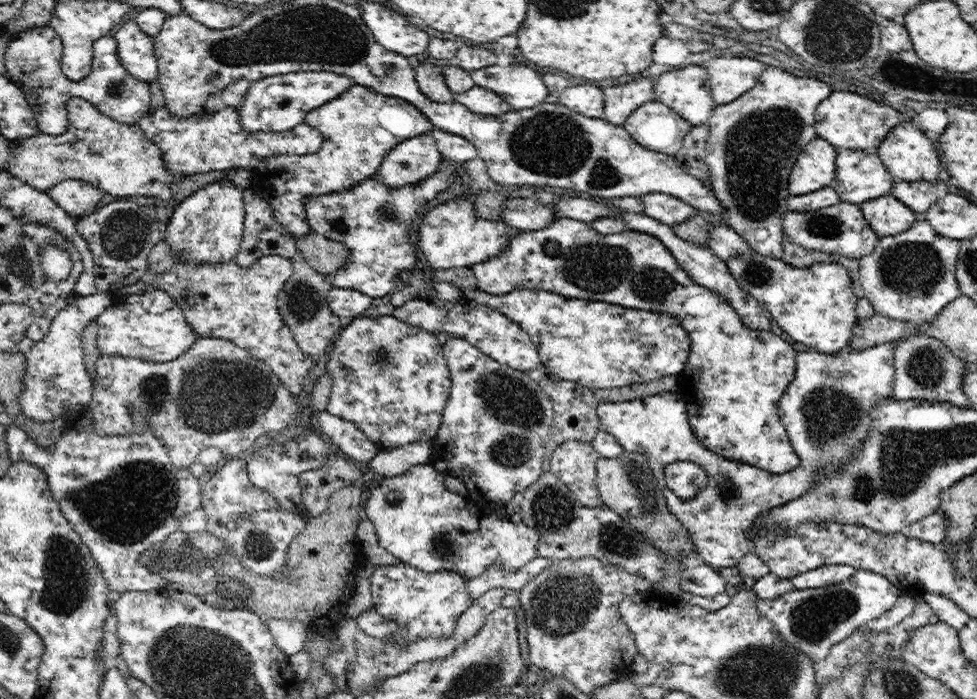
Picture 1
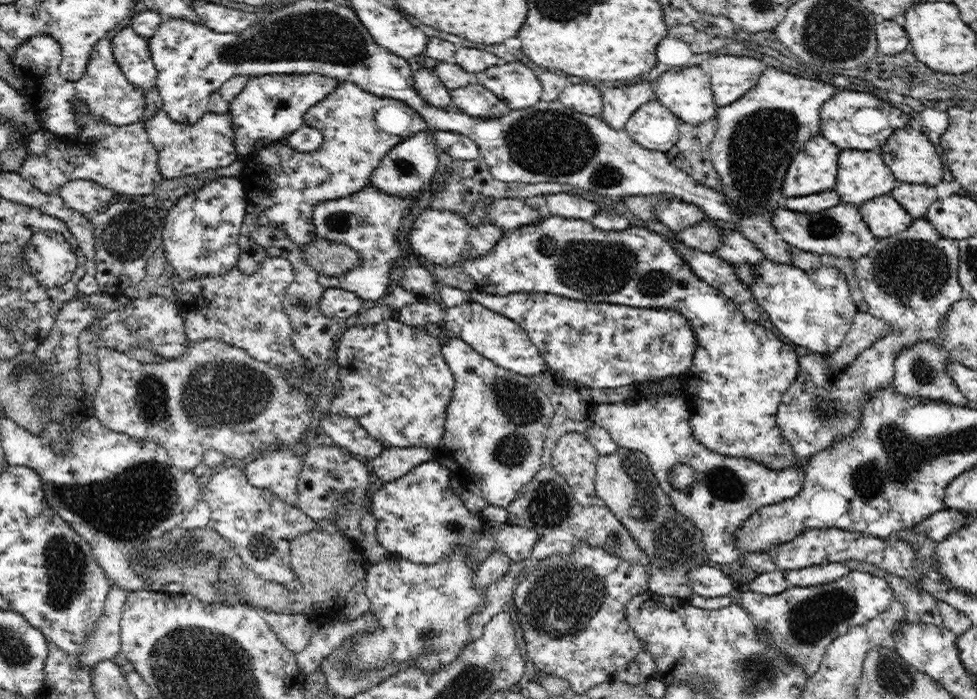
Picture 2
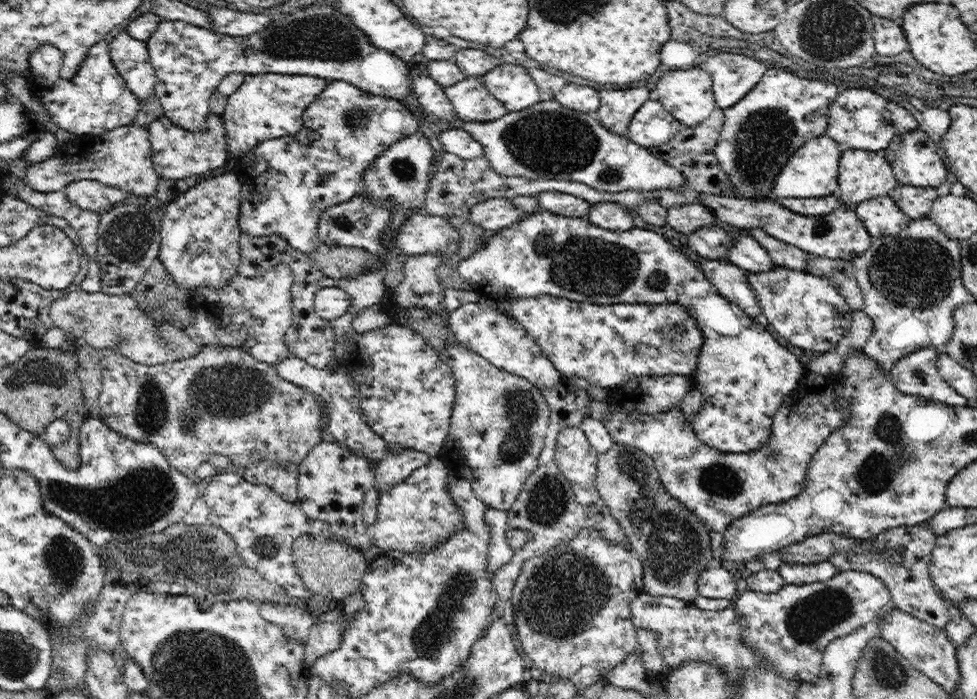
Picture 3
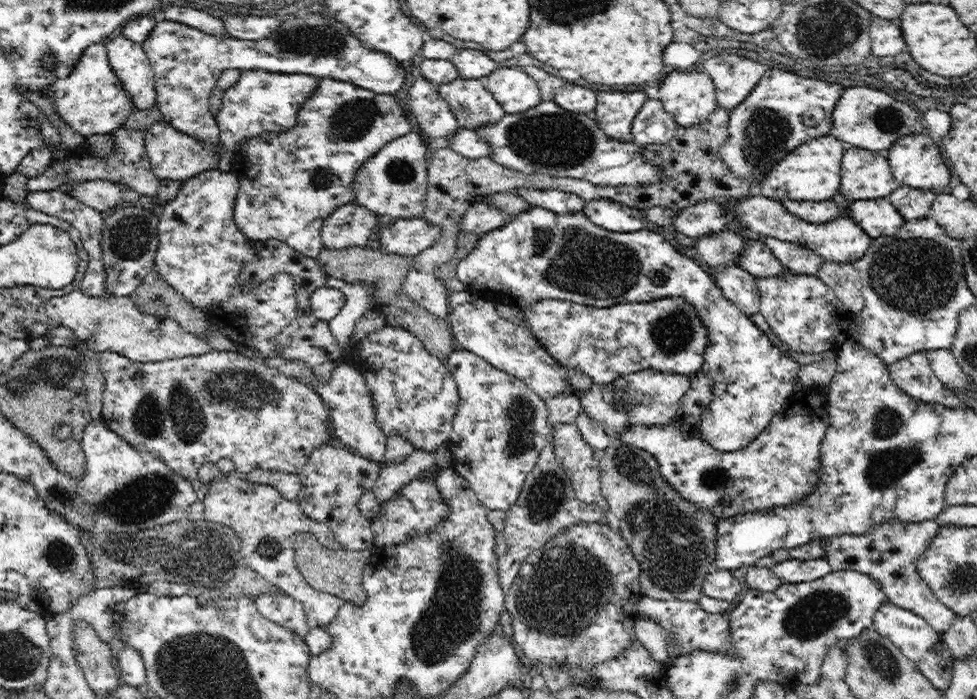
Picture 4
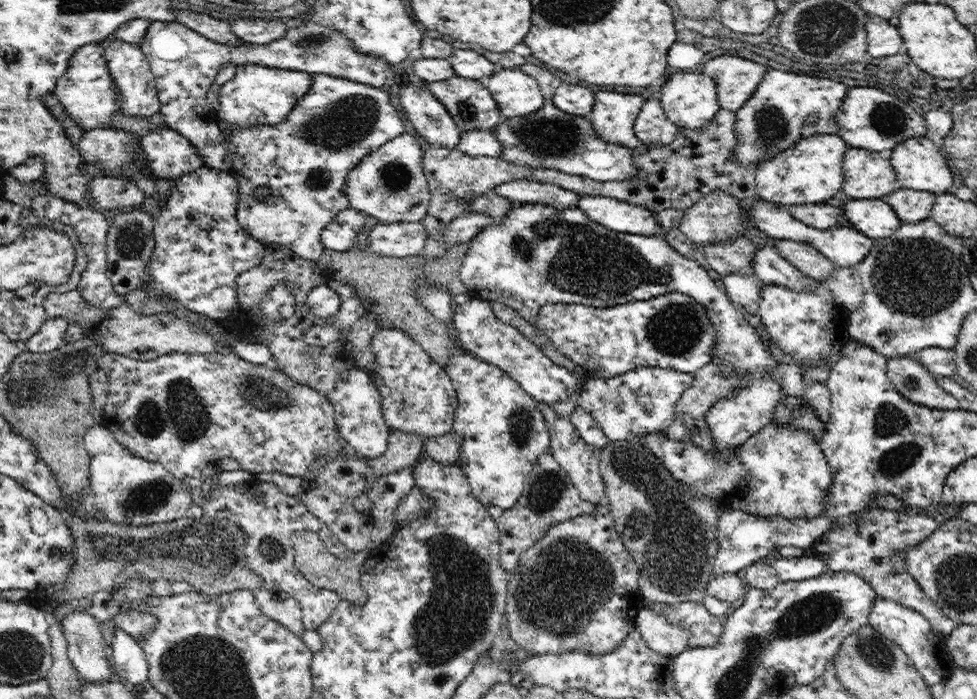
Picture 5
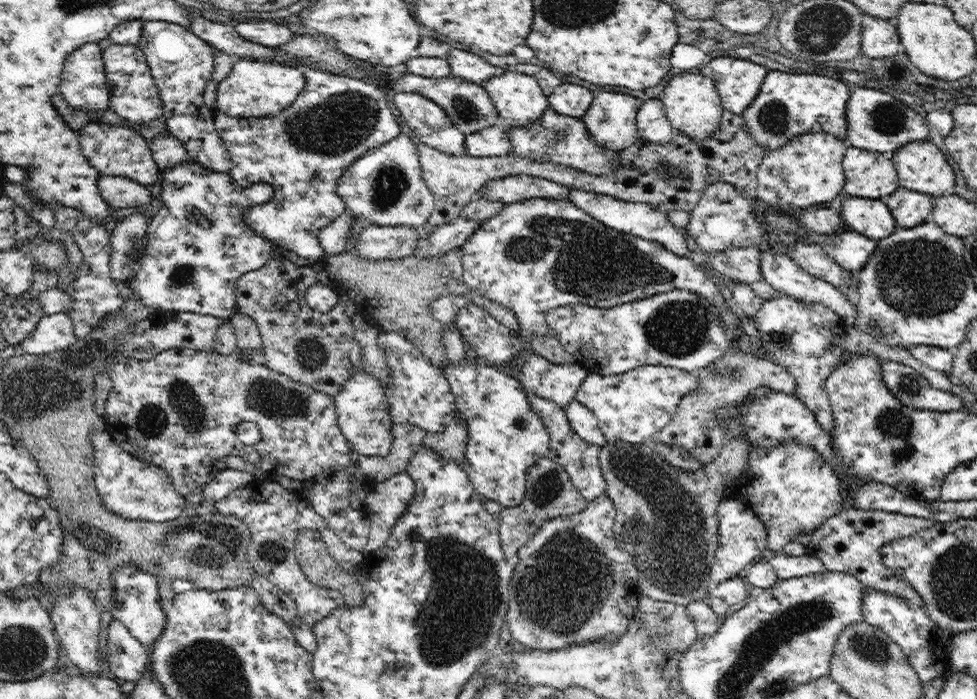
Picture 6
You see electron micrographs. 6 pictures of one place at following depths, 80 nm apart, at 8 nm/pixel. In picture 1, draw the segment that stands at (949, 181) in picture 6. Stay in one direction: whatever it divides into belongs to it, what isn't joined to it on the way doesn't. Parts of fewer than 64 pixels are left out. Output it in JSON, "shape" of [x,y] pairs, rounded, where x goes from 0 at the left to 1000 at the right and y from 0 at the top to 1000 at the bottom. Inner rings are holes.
{"shape":[[[923,175],[916,180],[897,213],[902,230],[915,255],[924,259],[948,258],[958,262],[961,256],[962,223],[956,203],[952,200],[939,180],[931,175]]]}

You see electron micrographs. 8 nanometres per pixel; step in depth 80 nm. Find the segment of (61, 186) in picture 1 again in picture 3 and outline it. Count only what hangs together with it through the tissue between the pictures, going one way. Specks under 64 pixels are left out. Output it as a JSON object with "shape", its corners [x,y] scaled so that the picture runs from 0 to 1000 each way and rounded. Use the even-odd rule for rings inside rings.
{"shape":[[[81,258],[67,269],[69,285],[86,300],[100,305],[106,298],[117,298],[121,289],[132,283],[135,275],[115,266],[108,266],[98,258]]]}

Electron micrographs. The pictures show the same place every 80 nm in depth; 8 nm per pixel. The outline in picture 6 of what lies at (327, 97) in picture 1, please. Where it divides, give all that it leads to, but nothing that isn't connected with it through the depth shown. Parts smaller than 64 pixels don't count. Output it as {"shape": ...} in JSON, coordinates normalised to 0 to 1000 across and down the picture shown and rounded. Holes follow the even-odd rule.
{"shape":[[[244,83],[235,103],[222,120],[221,156],[243,169],[280,166],[303,143],[311,126],[311,107],[307,99],[266,84]]]}

